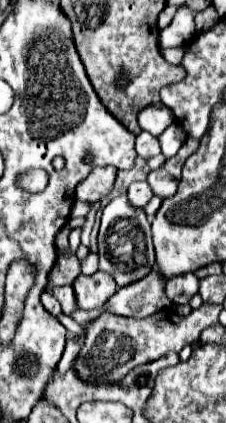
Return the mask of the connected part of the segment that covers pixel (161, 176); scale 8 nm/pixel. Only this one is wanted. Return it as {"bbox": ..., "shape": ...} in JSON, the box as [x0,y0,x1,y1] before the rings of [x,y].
{"bbox":[147,138,199,199],"shape":[[[187,138],[182,145],[178,153],[165,161],[163,167],[159,167],[157,171],[151,171],[149,177],[147,177],[147,183],[151,185],[153,193],[161,199],[167,199],[171,195],[177,193],[177,187],[179,187],[179,181],[181,181],[181,169],[183,169],[183,163],[191,156],[199,147],[199,141]]]}

